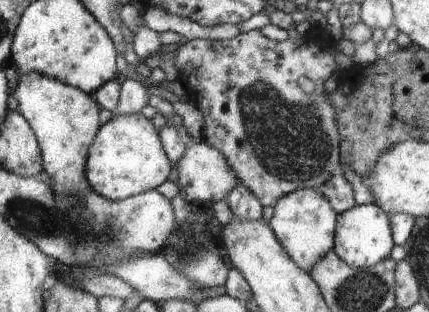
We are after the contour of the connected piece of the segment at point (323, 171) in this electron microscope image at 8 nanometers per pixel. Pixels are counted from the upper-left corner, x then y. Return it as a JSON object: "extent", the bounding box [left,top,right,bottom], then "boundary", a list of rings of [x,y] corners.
{"extent":[174,22,356,214],"boundary":[[[313,22],[312,29],[302,35],[298,42],[287,39],[282,42],[274,41],[255,29],[246,33],[239,33],[231,40],[211,40],[211,39],[189,39],[180,45],[174,52],[175,66],[181,72],[181,82],[189,94],[189,102],[193,103],[204,116],[202,130],[203,142],[210,147],[216,148],[226,160],[226,163],[237,173],[239,182],[243,183],[264,207],[274,207],[277,201],[286,194],[292,193],[297,189],[317,189],[325,200],[339,214],[353,208],[356,205],[351,184],[343,177],[340,159],[340,136],[336,127],[336,113],[334,106],[326,97],[325,81],[334,73],[339,71],[333,60],[333,50],[337,49],[338,42],[334,42],[329,32],[321,24]]]}

